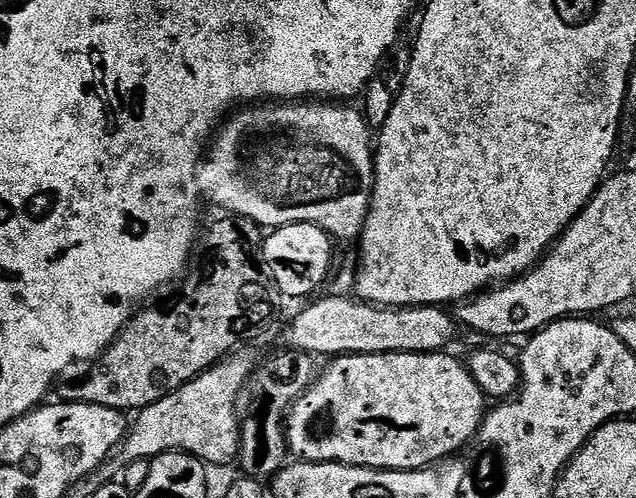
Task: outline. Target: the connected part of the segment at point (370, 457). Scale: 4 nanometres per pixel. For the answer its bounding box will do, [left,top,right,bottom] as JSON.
[285,351,489,469]

